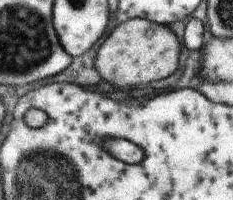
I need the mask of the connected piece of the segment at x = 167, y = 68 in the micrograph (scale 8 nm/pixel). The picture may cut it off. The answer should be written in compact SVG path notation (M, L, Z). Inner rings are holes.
M134 18L118 24L99 47L95 66L108 83L118 87L142 87L170 77L180 67L180 41L168 26L146 18Z

